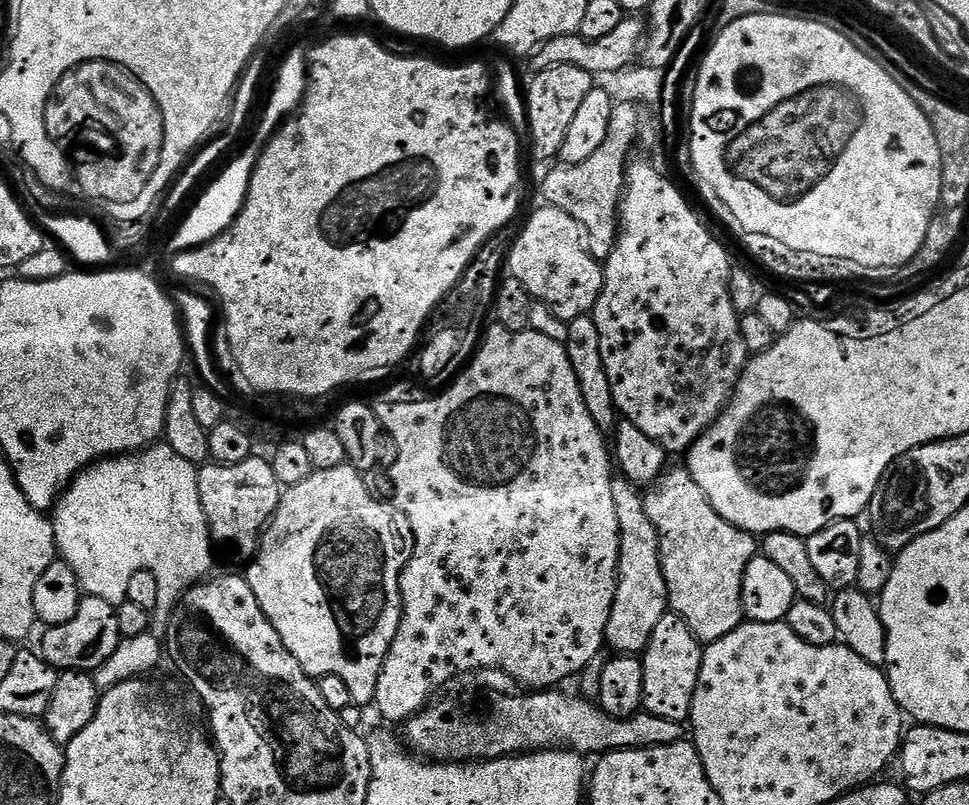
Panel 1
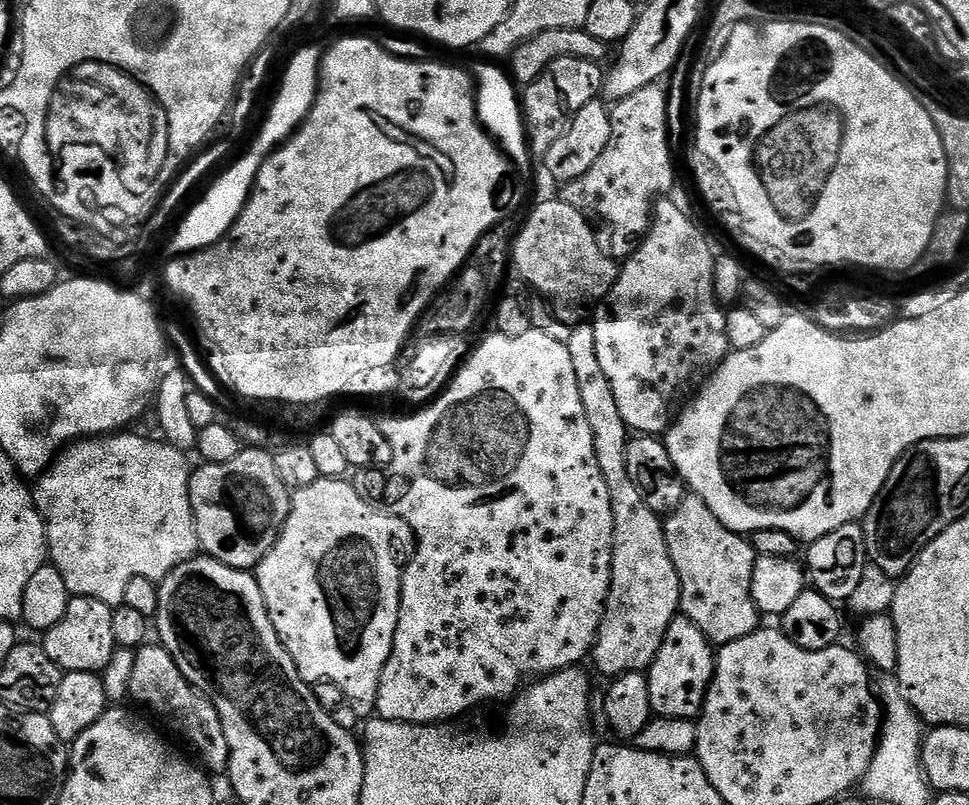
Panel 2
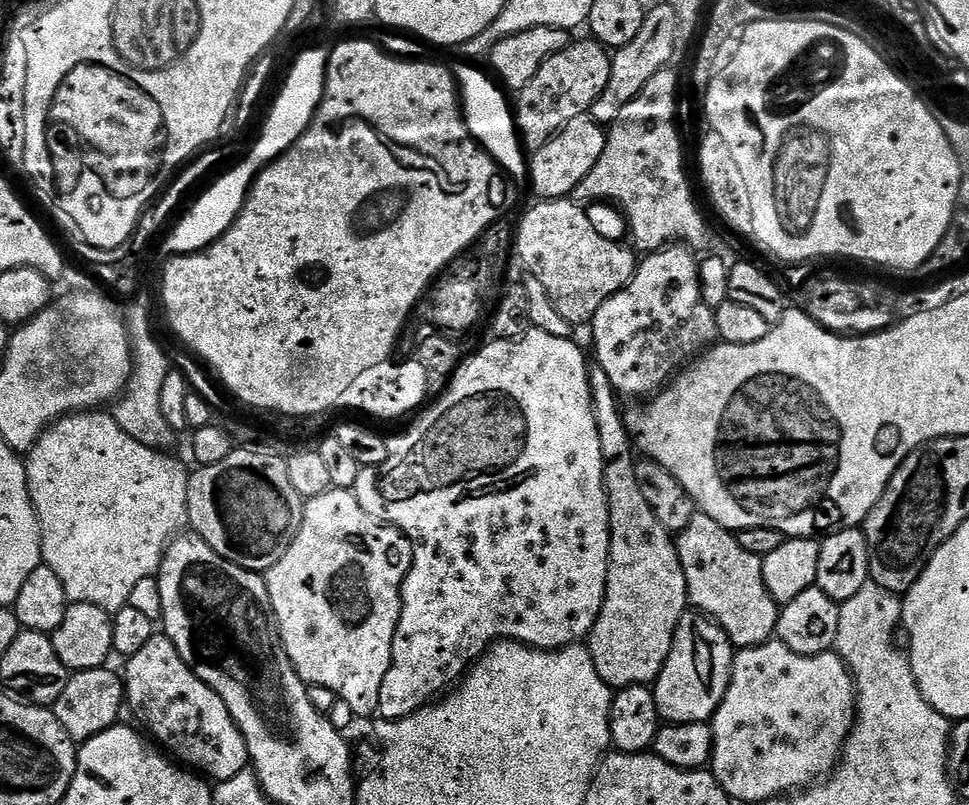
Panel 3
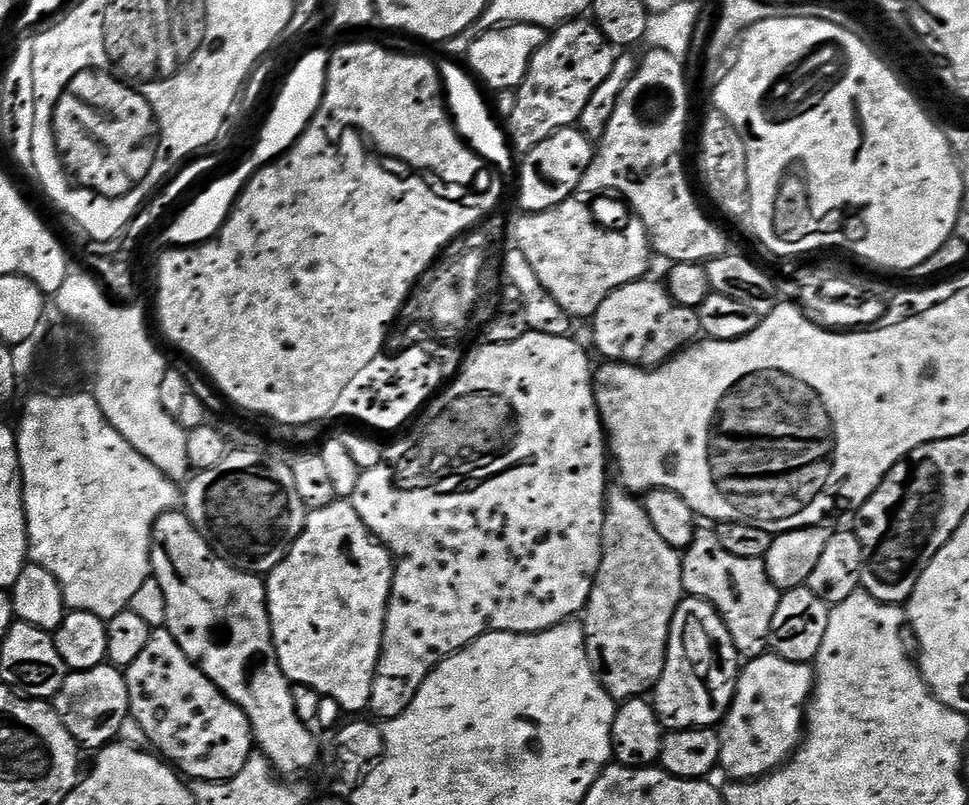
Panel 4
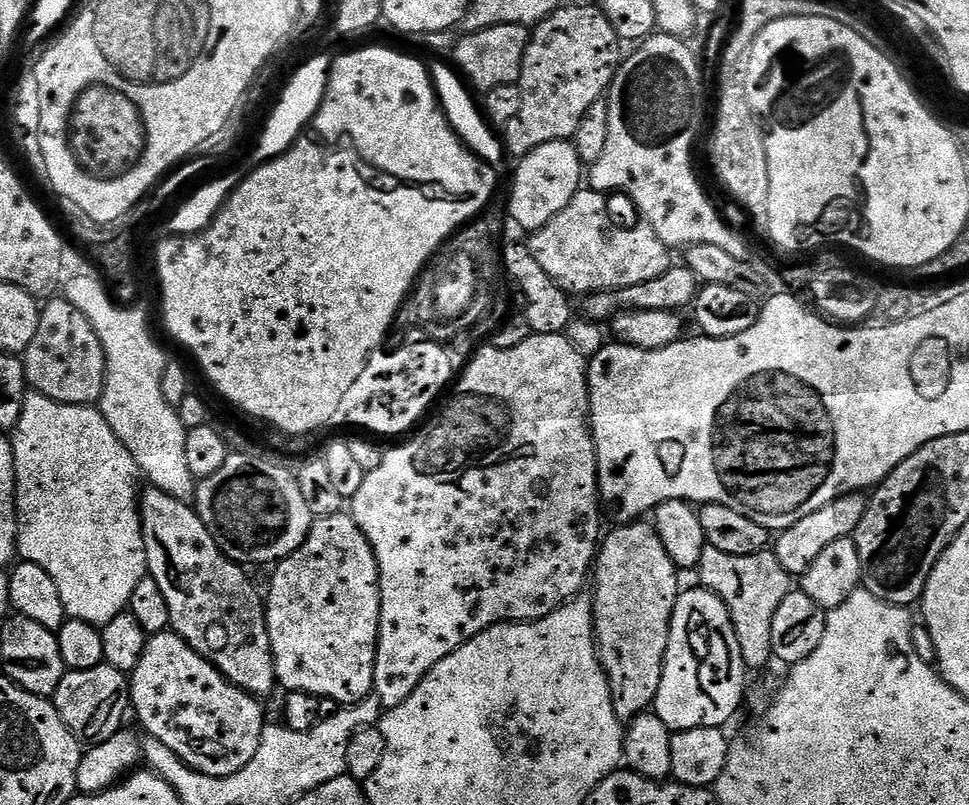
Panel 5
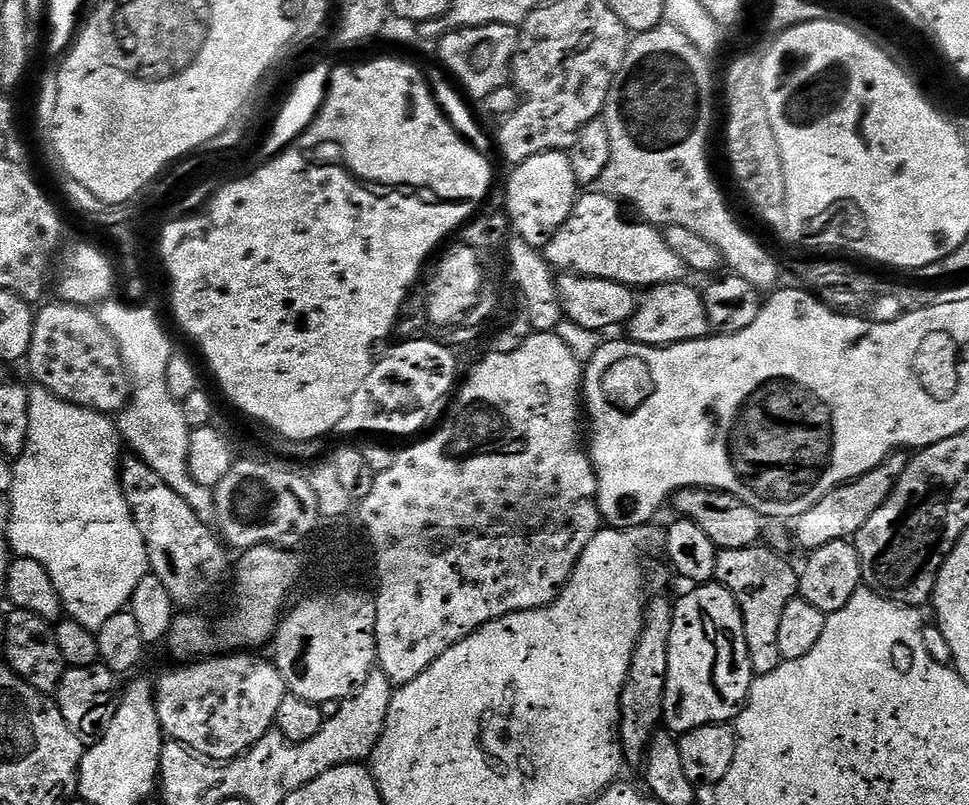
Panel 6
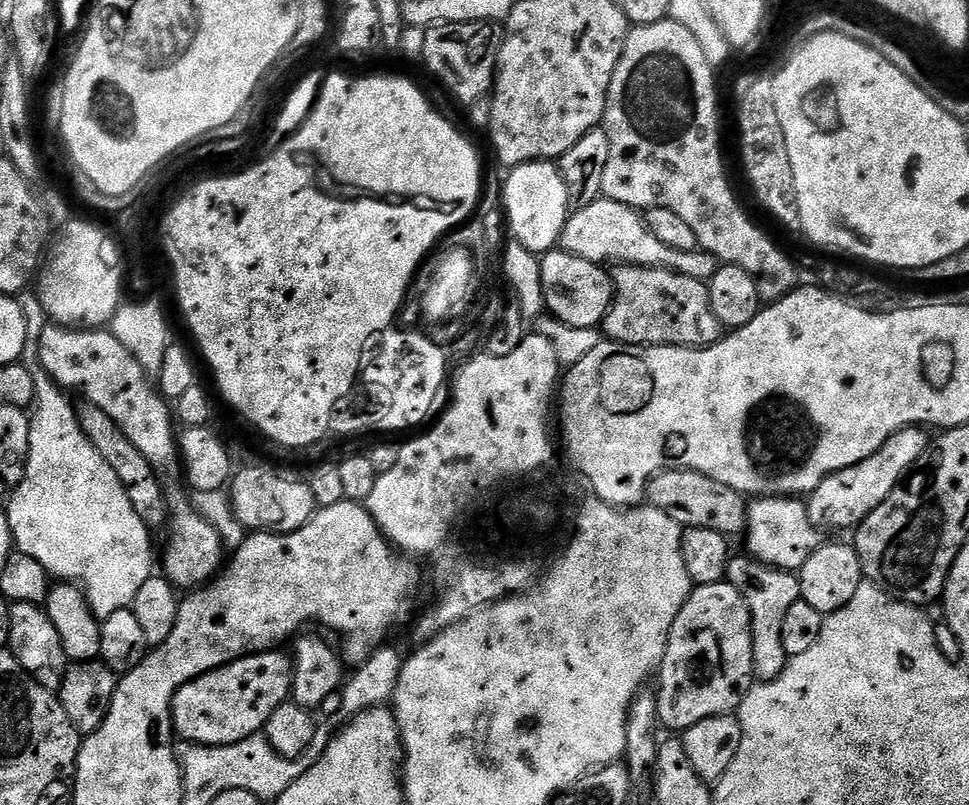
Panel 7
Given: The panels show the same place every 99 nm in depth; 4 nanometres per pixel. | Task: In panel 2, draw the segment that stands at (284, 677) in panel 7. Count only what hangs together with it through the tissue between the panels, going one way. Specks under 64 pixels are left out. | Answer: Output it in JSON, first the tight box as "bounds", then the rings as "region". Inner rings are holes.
{"bounds":[129,642,230,773],"region":[[[148,642],[135,649],[135,653],[134,674],[130,674],[129,697],[133,701],[136,699],[142,707],[149,708],[154,715],[161,716],[186,743],[193,744],[197,754],[200,755],[199,763],[209,773],[227,773],[230,762],[230,742],[226,742],[226,730],[222,730],[222,718],[218,718],[218,710],[214,710],[214,706],[208,701],[207,696],[188,681],[186,674],[182,674],[182,670],[178,670],[178,662],[174,662],[174,658],[167,652],[163,644]]]}

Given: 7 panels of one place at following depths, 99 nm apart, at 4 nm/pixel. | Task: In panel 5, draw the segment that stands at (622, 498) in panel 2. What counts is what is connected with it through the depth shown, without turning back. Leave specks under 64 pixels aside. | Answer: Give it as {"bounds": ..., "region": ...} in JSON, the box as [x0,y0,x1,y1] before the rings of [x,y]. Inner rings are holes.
{"bounds":[592,522,682,724],"region":[[[633,522],[613,527],[613,532],[603,537],[594,565],[596,596],[592,600],[592,619],[596,633],[596,646],[600,654],[600,665],[608,675],[610,694],[614,702],[614,714],[620,723],[631,724],[638,714],[649,711],[655,705],[658,686],[662,686],[662,670],[666,658],[666,646],[670,638],[670,622],[676,600],[682,591],[678,569],[670,562],[662,538],[658,538],[655,527],[648,522]]]}

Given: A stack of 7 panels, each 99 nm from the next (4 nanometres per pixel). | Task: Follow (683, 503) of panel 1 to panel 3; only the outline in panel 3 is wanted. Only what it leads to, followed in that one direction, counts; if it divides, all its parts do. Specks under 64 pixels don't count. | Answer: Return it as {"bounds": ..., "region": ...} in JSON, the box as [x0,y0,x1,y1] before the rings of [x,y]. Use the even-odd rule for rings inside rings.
{"bounds":[674,514,781,649],"region":[[[703,514],[694,517],[690,524],[675,537],[674,543],[686,574],[689,605],[714,621],[728,636],[733,649],[753,648],[775,637],[781,605],[776,603],[770,590],[766,590],[766,582],[762,574],[764,561],[761,557],[750,554],[748,550],[742,550],[733,533],[718,522],[714,522],[714,518]]]}

